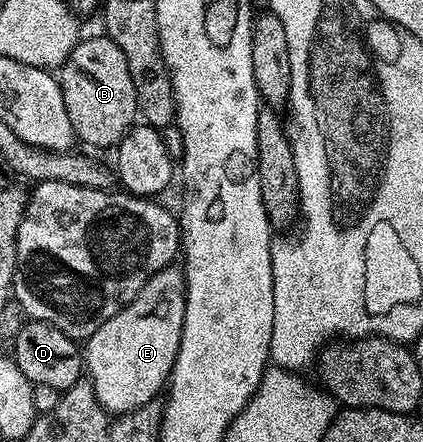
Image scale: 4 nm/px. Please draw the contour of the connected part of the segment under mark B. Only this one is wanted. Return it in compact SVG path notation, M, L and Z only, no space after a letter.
M105 36L83 37L64 60L57 79L62 85L64 108L68 108L75 139L90 146L117 147L139 117L132 72L128 72L128 60L124 60L118 45Z

